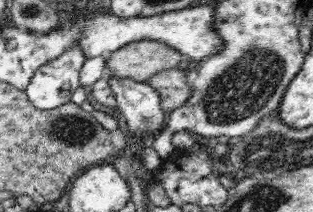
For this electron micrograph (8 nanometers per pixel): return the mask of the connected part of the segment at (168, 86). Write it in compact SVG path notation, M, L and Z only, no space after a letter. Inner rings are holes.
M186 65L160 71L146 79L146 82L158 93L163 111L172 112L189 99L190 89L186 80Z

